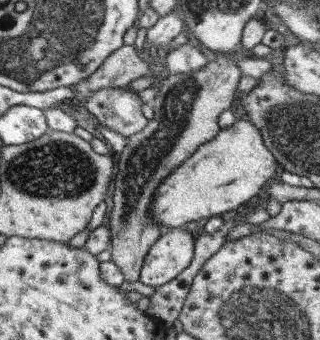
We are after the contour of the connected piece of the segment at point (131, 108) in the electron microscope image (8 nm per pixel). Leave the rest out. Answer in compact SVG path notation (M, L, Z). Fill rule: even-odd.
M124 86L97 89L83 101L82 106L89 113L92 113L103 127L107 127L109 131L115 131L115 133L128 138L130 135L135 135L135 133L141 131L147 125L148 120L141 113L141 104L137 91L127 89L127 86Z

